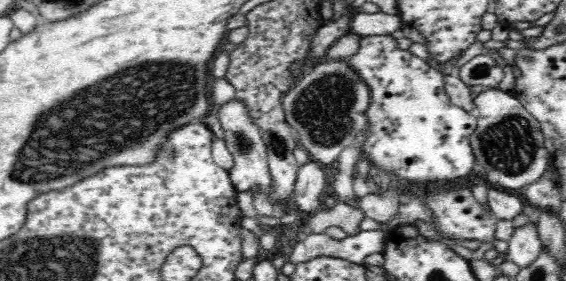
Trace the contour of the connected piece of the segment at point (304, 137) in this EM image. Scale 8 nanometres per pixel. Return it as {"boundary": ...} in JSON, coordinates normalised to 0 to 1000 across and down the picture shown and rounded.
{"boundary":[[[565,214],[498,345],[505,434],[525,466],[528,520],[565,587],[588,580],[648,452],[652,320],[610,217]]]}

